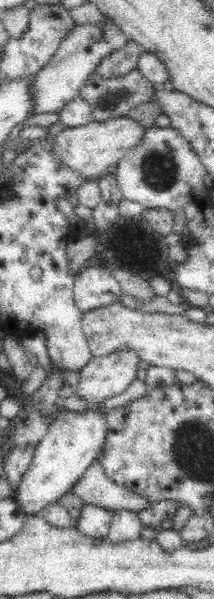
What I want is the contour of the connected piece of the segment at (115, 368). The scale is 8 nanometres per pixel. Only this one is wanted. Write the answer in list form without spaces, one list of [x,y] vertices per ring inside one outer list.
[[[121,352],[102,358],[93,358],[79,374],[74,394],[87,405],[100,405],[128,389],[136,379],[140,358],[134,352]]]

